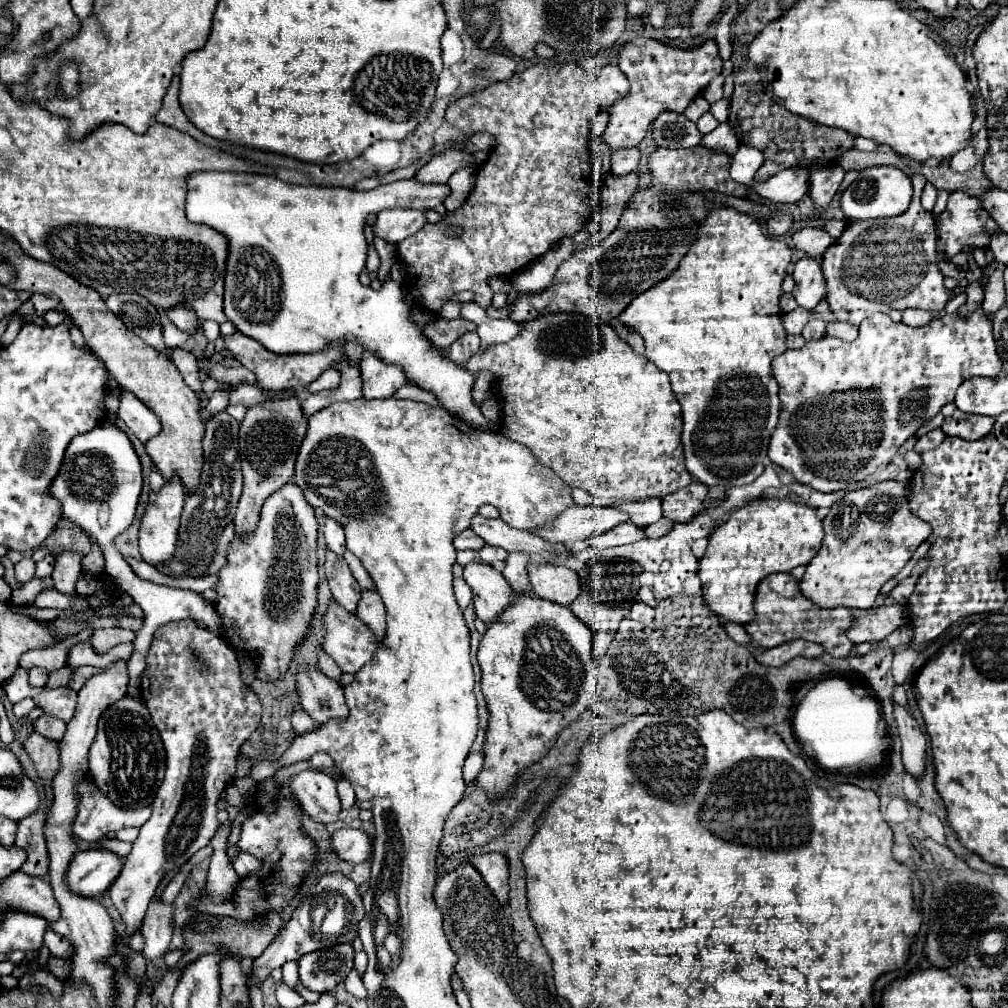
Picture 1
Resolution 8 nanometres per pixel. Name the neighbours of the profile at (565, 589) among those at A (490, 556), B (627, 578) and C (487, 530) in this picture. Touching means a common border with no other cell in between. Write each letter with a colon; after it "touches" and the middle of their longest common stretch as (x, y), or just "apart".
A: apart
B: touches (580, 588)
C: touches (542, 560)

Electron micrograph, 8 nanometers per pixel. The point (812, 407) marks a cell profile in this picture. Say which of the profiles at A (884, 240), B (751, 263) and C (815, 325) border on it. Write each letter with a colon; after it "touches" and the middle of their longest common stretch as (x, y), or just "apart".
A: touches (872, 314)
B: touches (778, 401)
C: touches (815, 339)

